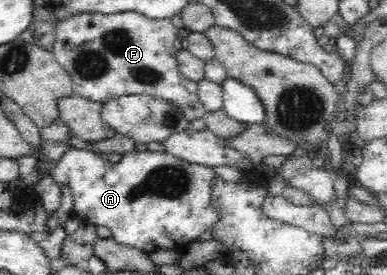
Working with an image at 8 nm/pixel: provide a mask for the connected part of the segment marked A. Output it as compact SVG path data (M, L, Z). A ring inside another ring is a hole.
M69 148L64 153L63 156L57 161L57 166L52 170L49 175L55 179L62 186L68 186L71 190L73 196L73 215L77 216L81 220L86 220L86 222L91 222L91 224L99 224L99 226L107 226L111 230L111 237L117 244L122 244L125 246L130 246L131 248L142 250L146 253L157 252L157 250L178 250L183 248L188 243L193 240L200 239L203 232L209 233L210 229L213 228L218 222L217 204L213 202L213 171L211 167L201 166L196 164L191 164L190 162L185 162L165 151L163 152L151 152L142 151L126 152L120 158L117 163L107 162L106 156L99 156L87 149L73 149Z

